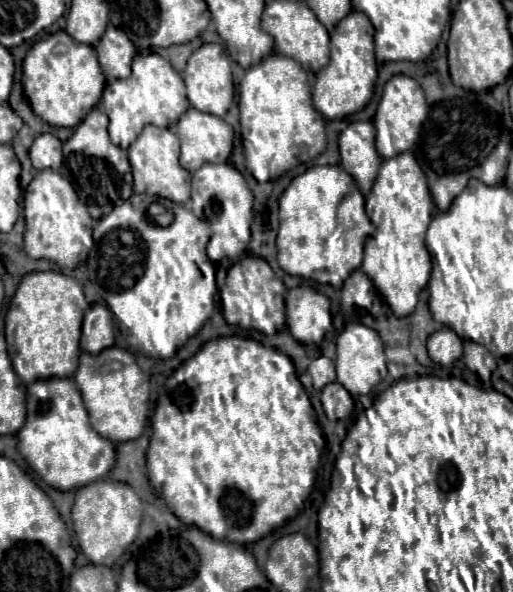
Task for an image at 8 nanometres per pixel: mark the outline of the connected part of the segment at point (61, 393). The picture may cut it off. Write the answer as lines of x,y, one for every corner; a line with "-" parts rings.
44,379
28,385
26,409
28,409
26,423
18,431
18,451
28,461
28,465
38,473
38,477
42,477
42,481
46,481
50,487
58,491
72,491
72,489
84,487
86,483
92,483
94,479
104,477
112,469
114,443
100,437
92,429
88,421
88,413
82,403
82,395
72,379

